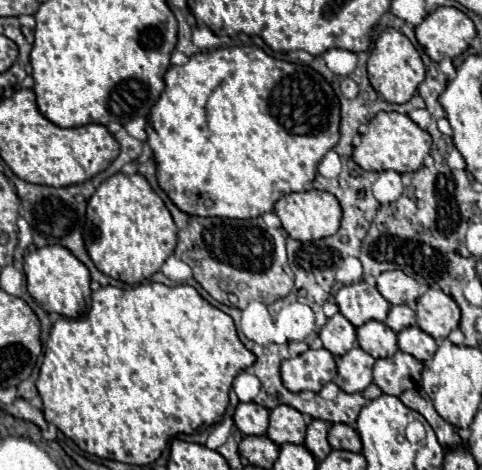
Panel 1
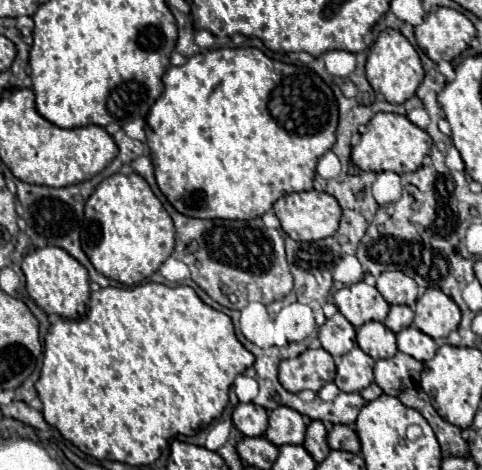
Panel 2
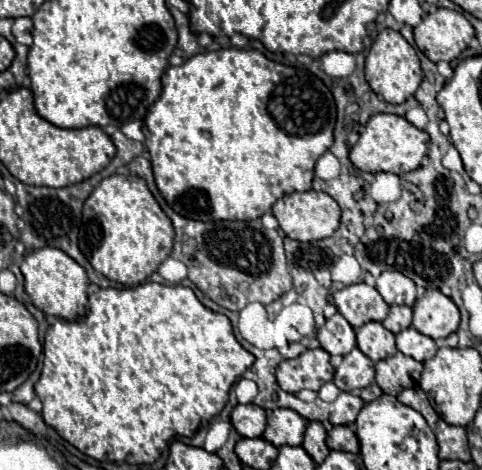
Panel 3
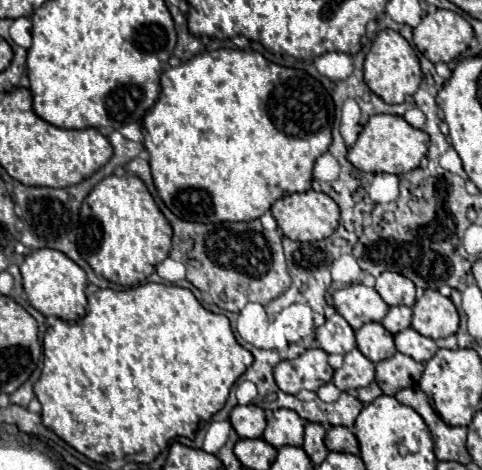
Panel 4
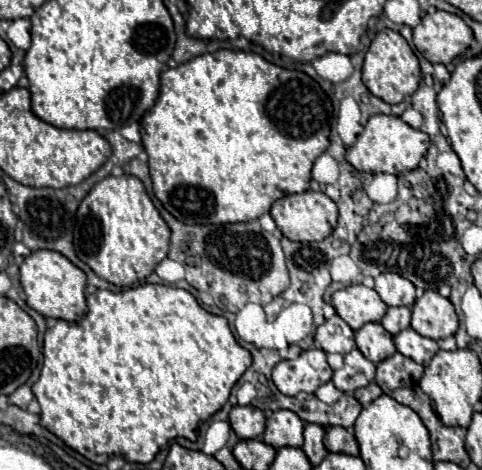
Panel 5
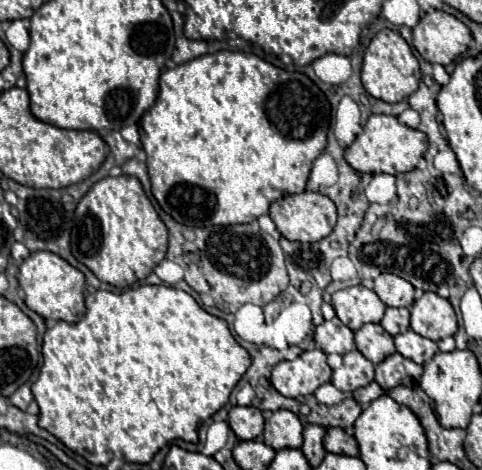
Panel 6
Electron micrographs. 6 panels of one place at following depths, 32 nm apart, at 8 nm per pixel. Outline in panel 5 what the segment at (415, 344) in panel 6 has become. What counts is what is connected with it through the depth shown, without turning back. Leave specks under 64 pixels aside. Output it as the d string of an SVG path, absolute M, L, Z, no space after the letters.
M412 328L398 332L394 336L394 344L400 354L412 358L418 364L428 364L428 360L432 360L432 356L438 352L438 344L434 340L420 336Z

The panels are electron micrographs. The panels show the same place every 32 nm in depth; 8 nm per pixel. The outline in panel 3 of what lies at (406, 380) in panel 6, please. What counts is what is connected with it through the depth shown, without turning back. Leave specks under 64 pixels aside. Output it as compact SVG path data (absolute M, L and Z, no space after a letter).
M396 352L390 358L384 358L376 364L376 384L382 392L398 396L406 388L414 388L420 380L422 364L402 352Z

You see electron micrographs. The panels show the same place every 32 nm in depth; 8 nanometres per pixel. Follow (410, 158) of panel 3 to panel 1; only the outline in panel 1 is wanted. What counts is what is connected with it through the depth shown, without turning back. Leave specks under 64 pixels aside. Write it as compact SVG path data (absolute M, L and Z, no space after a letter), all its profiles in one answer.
M378 112L366 128L360 146L354 148L354 160L364 170L394 170L394 172L414 172L424 164L424 156L432 148L432 138L426 130L410 120L408 114L398 112Z

